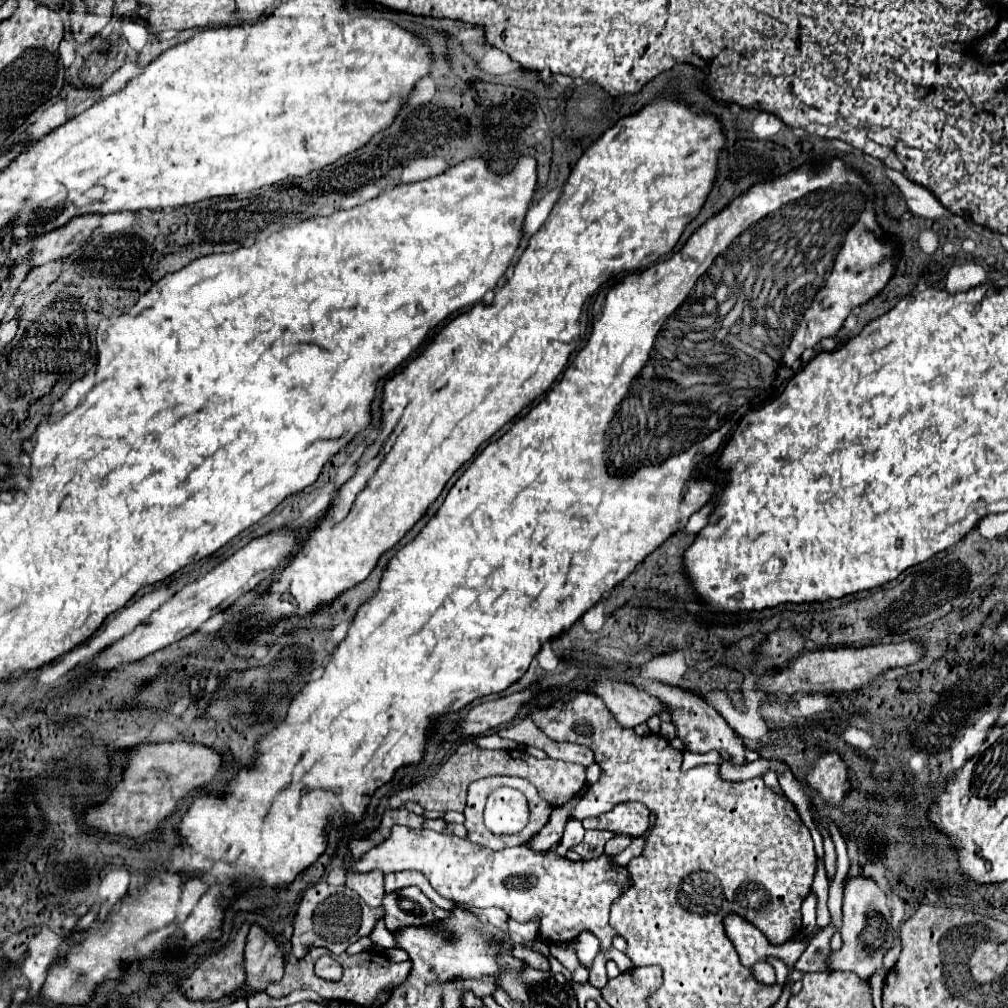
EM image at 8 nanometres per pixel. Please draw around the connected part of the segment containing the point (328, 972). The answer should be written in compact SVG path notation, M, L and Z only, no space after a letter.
M323 955L315 961L315 975L319 975L321 979L337 981L343 975L343 969L331 955Z

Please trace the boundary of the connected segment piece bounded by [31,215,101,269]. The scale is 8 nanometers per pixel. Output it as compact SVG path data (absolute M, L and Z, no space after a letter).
M101 215L75 217L65 227L37 237L35 243L31 243L31 269L75 253L99 225L99 219Z

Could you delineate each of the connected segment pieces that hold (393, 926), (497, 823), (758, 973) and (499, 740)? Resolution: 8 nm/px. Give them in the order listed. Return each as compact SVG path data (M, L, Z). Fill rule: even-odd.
M405 887L401 891L385 895L383 909L385 925L391 933L405 927L429 927L451 917L451 911L439 909L431 899L423 895L419 887Z
M501 787L487 797L485 825L491 827L493 833L497 835L517 833L521 831L521 827L525 827L527 821L529 821L529 807L523 793L511 787Z
M765 961L751 965L751 973L759 979L759 983L769 983L769 985L775 983L775 969Z
M497 733L479 737L479 739L475 739L475 743L477 743L479 747L485 747L485 749L515 749L515 747L519 747L517 743L507 741L507 739L503 739L503 737L499 737Z

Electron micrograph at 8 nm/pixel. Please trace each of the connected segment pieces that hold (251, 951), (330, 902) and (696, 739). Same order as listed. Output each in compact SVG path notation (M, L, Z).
M253 925L247 935L243 969L245 969L245 981L243 987L237 991L243 997L257 991L265 991L269 983L283 977L285 961L279 951L279 945L259 925Z
M317 883L313 889L305 893L299 911L295 915L291 951L297 959L303 959L311 947L327 947L333 955L341 955L351 943L359 941L361 937L367 937L381 917L383 917L383 909L369 907L355 891L347 887Z
M649 681L647 693L659 697L663 703L673 707L671 717L673 717L673 723L677 725L677 729L679 729L679 737L683 739L685 749L699 751L699 753L705 753L705 751L711 751L711 749L717 749L717 751L719 749L727 749L731 753L731 763L735 763L735 765L743 765L745 763L745 757L743 757L745 745L743 745L741 737L701 697L697 697L697 695L685 691L685 689L679 689L679 687L671 687L671 685L659 683L659 681Z

